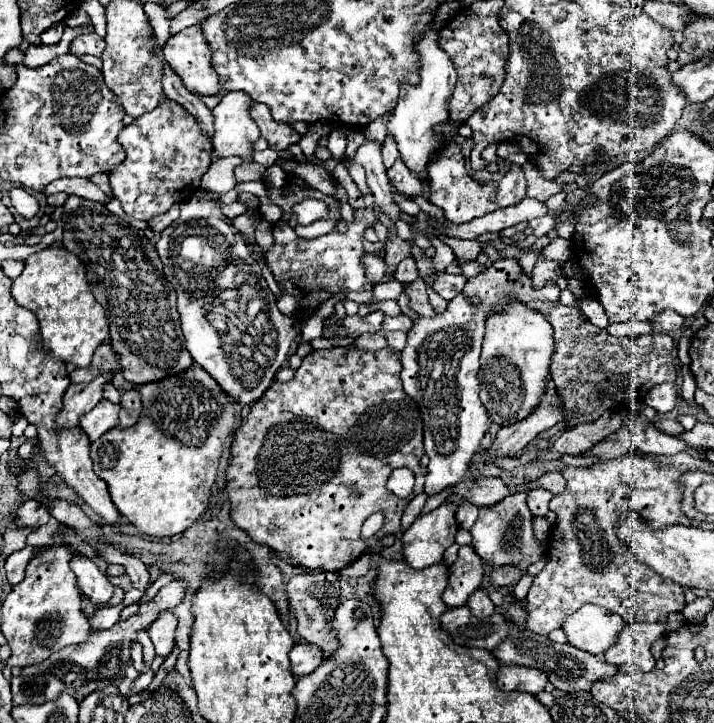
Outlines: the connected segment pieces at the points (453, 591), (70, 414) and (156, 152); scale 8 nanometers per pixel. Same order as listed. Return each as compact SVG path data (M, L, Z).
M465 545L459 549L459 559L449 567L449 587L445 589L445 603L449 607L459 607L465 605L469 595L481 585L483 579L483 561L473 551L471 545Z
M101 375L91 383L69 385L63 397L63 409L57 413L57 427L79 427L79 419L89 413L101 399L103 385L111 381L111 375Z
M165 101L153 111L143 113L119 133L127 157L113 173L109 185L113 197L121 201L127 215L147 221L165 213L175 201L189 199L197 189L203 173L211 165L211 139L201 131L199 121L175 101Z

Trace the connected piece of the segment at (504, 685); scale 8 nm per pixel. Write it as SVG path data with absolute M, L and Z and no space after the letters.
M503 665L497 683L501 689L513 689L513 691L527 691L531 695L537 695L547 685L547 675L539 669L527 669L521 665Z

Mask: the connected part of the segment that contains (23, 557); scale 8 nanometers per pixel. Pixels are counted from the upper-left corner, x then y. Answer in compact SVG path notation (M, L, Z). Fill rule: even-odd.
M25 545L23 549L19 549L19 551L15 551L13 555L7 557L7 561L5 561L5 577L7 577L7 581L11 585L17 585L25 577L25 567L27 567L29 559L33 557L33 553L35 553L35 547Z

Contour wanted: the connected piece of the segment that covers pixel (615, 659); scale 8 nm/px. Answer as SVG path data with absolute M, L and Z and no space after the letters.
M635 623L625 625L617 645L605 651L603 659L613 665L637 665L641 671L651 671L655 667L655 657L651 655L651 645L663 637L667 631L665 623Z

